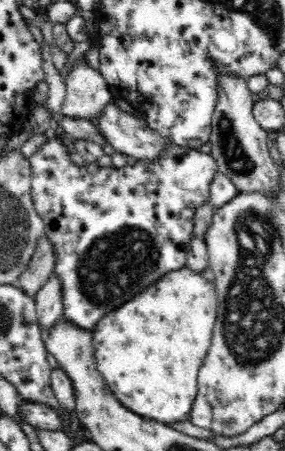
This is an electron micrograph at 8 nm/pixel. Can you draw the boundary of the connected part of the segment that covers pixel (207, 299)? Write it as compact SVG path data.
M188 267L166 273L94 329L94 357L112 393L130 411L165 424L186 421L198 393L198 369L216 323L216 289Z

